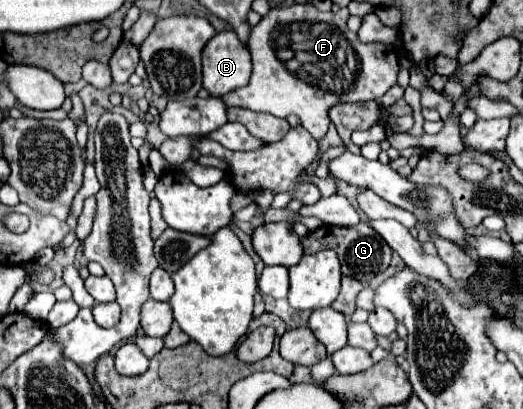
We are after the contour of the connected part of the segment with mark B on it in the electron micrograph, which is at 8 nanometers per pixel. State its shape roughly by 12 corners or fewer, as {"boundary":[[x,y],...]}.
{"boundary":[[234,31],[202,51],[204,89],[214,97],[244,87],[252,59]]}

